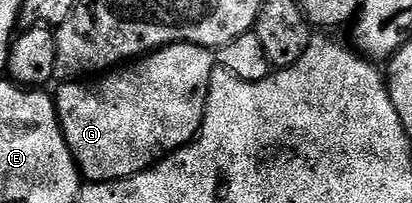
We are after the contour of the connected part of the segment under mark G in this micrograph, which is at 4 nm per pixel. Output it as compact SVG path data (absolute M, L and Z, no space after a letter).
M169 44L126 66L104 71L98 78L75 78L60 83L63 85L53 92L55 109L63 137L80 173L91 182L126 180L145 171L176 148L191 143L203 124L211 76L217 67L215 56L212 49L203 48L200 44Z

